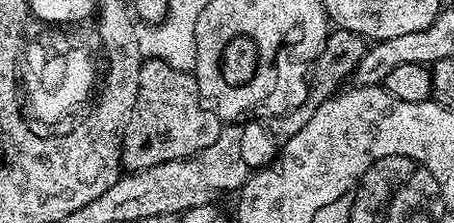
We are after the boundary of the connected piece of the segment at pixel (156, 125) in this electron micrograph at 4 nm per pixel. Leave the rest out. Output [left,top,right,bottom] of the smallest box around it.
[121,59,223,172]

